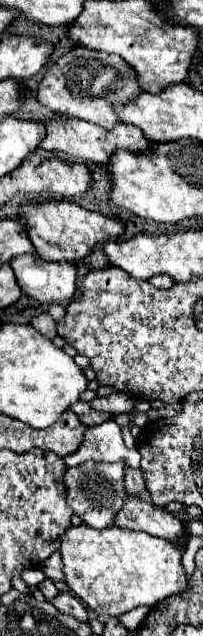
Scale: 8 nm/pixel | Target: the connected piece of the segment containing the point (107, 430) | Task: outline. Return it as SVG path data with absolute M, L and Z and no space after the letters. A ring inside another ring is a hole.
M103 421L99 425L89 427L81 443L81 447L65 457L67 467L79 467L85 461L129 461L133 469L139 467L139 453L135 449L127 449L121 437L121 429L115 421Z

